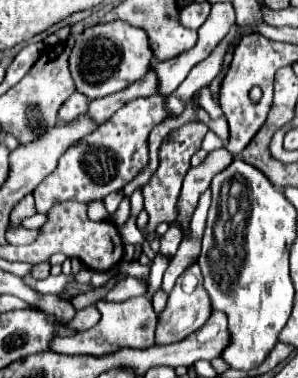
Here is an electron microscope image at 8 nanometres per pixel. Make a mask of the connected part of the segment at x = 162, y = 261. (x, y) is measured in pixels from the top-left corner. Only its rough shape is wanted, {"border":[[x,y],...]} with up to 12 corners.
{"border":[[156,255],[150,267],[146,297],[152,301],[160,289],[162,275],[172,261],[170,255]]}

